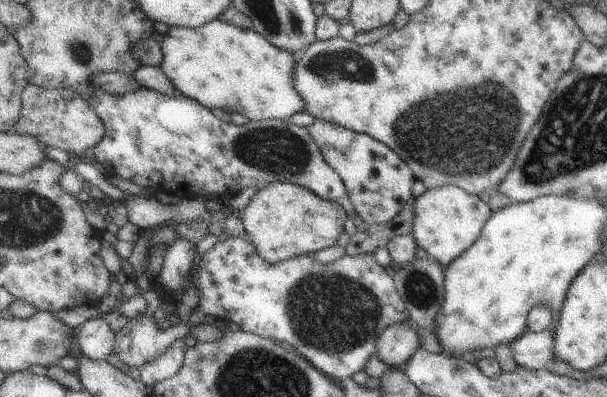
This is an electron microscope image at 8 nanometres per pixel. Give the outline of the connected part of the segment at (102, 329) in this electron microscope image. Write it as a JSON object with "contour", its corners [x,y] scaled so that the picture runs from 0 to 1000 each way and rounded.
{"contour":[[[145,804],[132,824],[127,861],[137,894],[153,909],[170,909],[189,887],[193,841],[168,804]]]}

